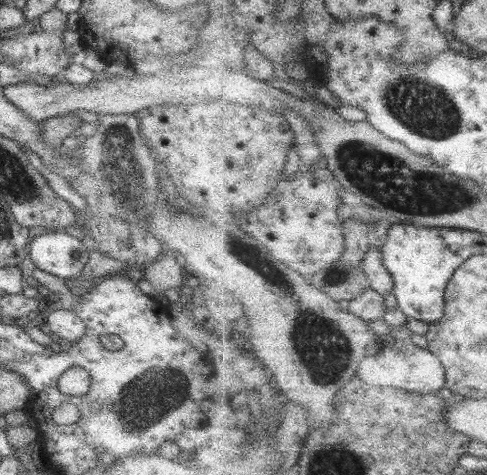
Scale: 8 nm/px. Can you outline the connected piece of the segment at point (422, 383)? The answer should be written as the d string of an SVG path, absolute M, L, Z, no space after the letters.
M394 341L392 345L381 346L376 356L366 357L361 361L359 377L369 385L397 387L423 395L438 394L445 388L446 369L443 362L428 348L421 349L413 341Z

